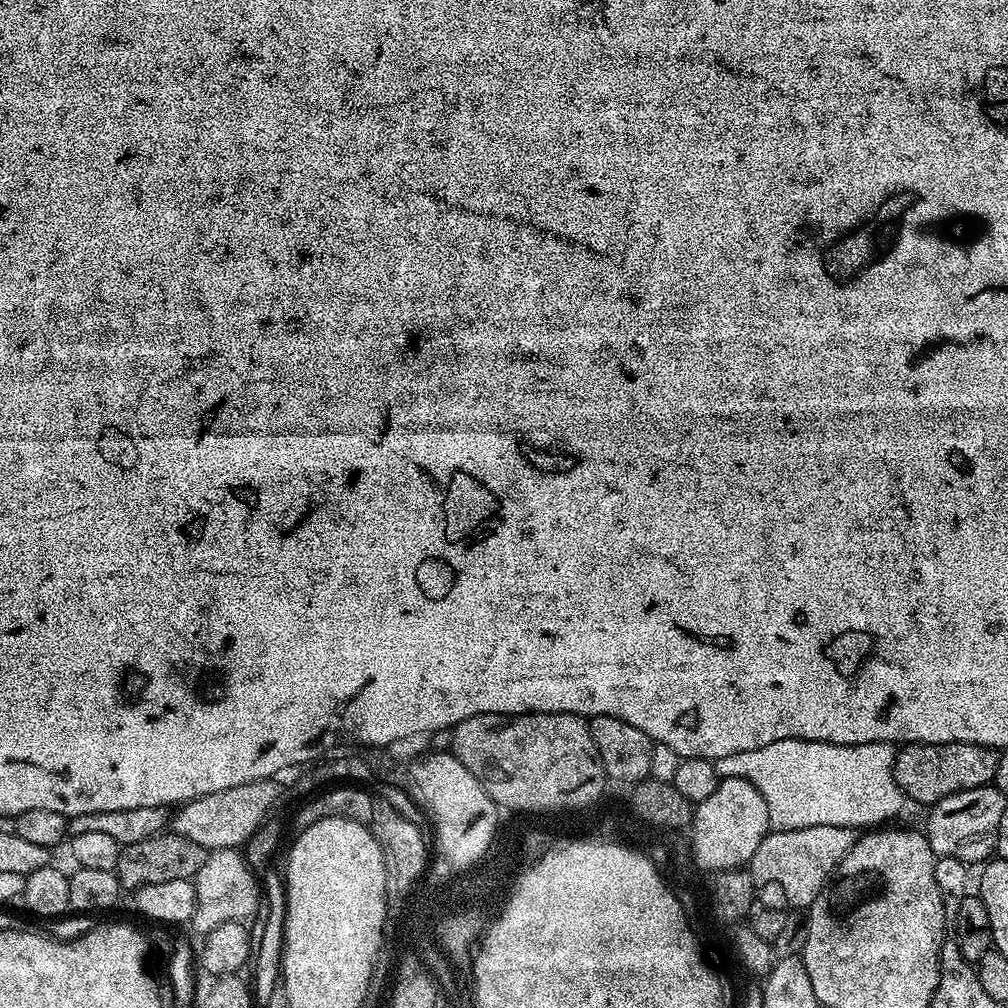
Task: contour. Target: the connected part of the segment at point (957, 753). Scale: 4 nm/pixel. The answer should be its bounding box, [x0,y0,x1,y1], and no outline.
[894,742,1000,806]

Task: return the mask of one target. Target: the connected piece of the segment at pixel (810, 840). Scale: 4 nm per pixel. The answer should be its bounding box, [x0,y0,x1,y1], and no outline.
[750,826,858,910]

